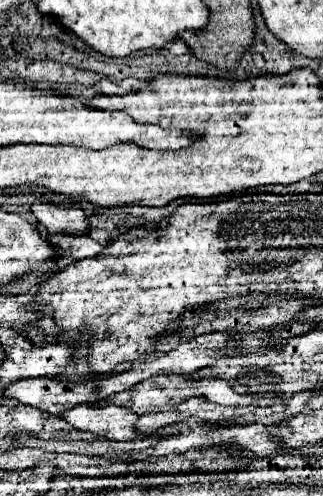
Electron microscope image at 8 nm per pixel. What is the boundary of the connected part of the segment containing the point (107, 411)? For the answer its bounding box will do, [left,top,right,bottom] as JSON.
[62,405,138,441]

